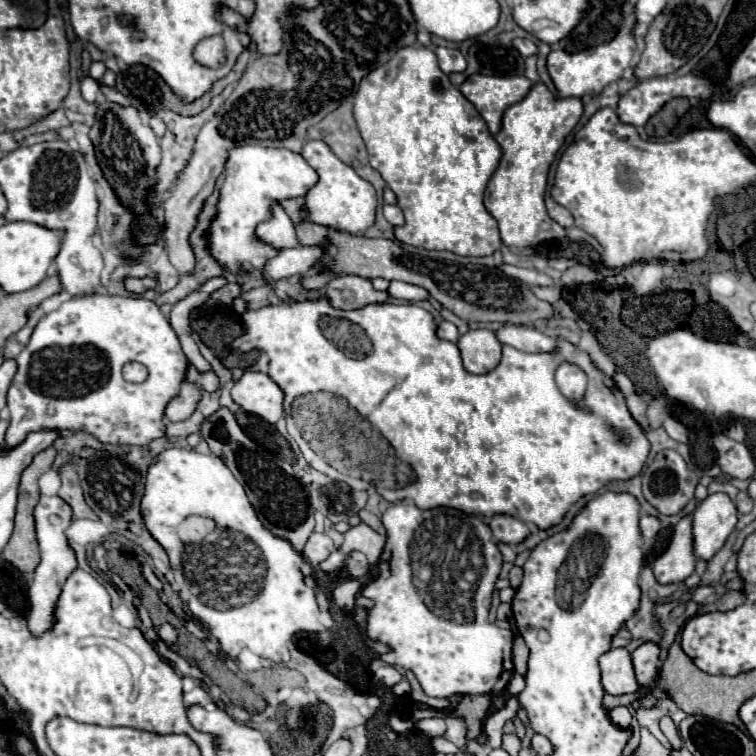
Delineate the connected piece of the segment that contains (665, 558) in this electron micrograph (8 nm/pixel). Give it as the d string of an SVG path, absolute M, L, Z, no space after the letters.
M685 514L677 526L669 548L653 562L655 578L661 584L683 582L687 576L695 572L695 552L693 552L693 518Z

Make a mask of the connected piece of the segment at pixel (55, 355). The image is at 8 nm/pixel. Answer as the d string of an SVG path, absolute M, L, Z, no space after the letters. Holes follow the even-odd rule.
M91 294L91 296L73 298L73 300L65 302L59 310L55 310L55 312L47 314L45 318L41 318L39 324L33 330L33 336L31 336L29 344L17 356L17 364L19 364L19 368L17 368L17 374L15 374L15 378L11 382L11 388L9 388L9 394L7 394L7 408L11 412L11 424L7 428L7 438L5 438L7 446L15 446L15 444L23 442L27 432L53 430L53 428L57 428L57 430L73 430L73 432L87 432L87 434L95 436L99 442L103 442L103 444L139 444L139 446L145 446L151 440L157 440L157 438L165 436L165 408L167 408L169 400L173 400L179 394L179 388L185 382L187 368L189 368L189 360L187 360L187 356L185 356L183 348L181 348L177 332L173 330L171 322L161 314L159 306L153 300L147 300L147 298L141 298L141 296L127 296L125 298L125 296L111 296L111 294ZM133 360L145 364L147 370L149 370L147 380L141 382L141 384L127 382L121 376L123 364L133 362Z

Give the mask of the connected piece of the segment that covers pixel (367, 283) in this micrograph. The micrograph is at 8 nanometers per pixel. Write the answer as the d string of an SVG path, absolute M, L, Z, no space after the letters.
M341 274L333 278L325 288L325 296L331 300L335 308L343 308L343 310L361 308L363 304L385 302L391 298L389 292L375 290L371 280L355 274Z

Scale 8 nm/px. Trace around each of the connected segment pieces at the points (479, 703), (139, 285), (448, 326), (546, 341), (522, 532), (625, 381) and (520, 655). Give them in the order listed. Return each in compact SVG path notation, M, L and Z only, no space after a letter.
M465 696L457 704L457 714L463 714L469 724L469 738L475 740L483 734L483 720L487 718L491 710L491 698L489 696Z
M127 278L125 280L125 286L127 286L127 290L129 292L133 292L133 294L141 294L143 290L147 290L147 288L153 288L155 286L155 280L151 280L151 278Z
M441 322L439 328L437 328L437 336L443 338L443 340L449 340L449 342L457 342L459 340L457 326L451 324L451 322Z
M503 324L495 332L495 336L501 344L509 344L523 352L549 352L551 348L555 348L553 338L523 324Z
M495 514L489 520L489 526L493 530L495 540L499 540L499 542L519 544L525 536L529 536L527 524L523 524L521 520L515 520L511 516L505 516L505 514Z
M617 372L615 376L613 376L613 380L615 380L615 384L617 384L617 388L625 394L625 396L631 396L633 392L635 392L635 386L633 386L633 382L629 380L629 376L627 374L623 374L623 372Z
M517 636L515 644L513 644L513 664L519 674L527 672L527 658L529 658L529 648L527 648L525 640L521 636Z

